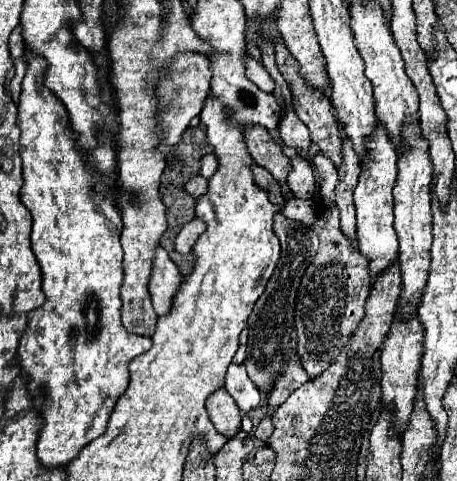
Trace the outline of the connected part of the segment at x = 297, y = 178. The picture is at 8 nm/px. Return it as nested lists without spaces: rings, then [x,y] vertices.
[[[294,158],[292,160],[292,172],[288,176],[288,186],[298,198],[312,198],[314,196],[314,174],[312,166],[304,158]]]

